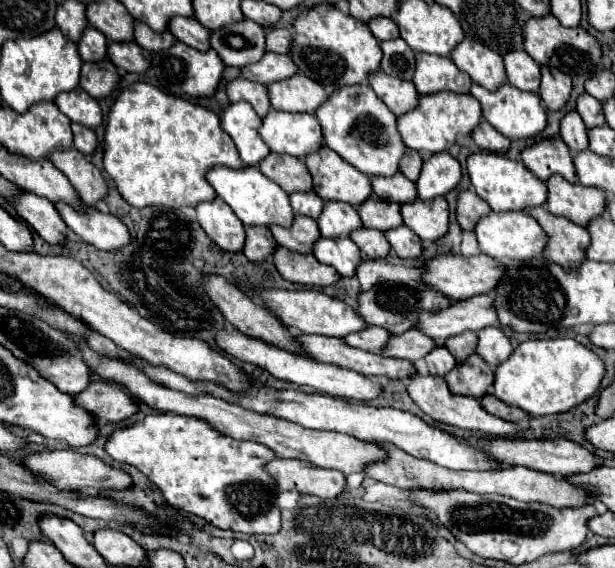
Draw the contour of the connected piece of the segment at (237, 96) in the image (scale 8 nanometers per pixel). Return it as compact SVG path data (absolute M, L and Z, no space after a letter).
M234 79L232 83L228 83L228 97L232 103L240 103L246 101L254 107L254 111L264 117L264 113L270 113L270 97L266 91L266 85L248 81L248 79Z

